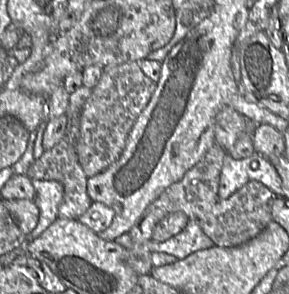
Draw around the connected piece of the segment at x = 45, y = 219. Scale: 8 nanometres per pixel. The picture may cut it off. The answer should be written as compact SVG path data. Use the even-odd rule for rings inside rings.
M31 179L35 189L34 202L39 209L39 220L34 230L26 235L26 242L38 238L58 219L59 205L64 197L64 186L56 180Z

